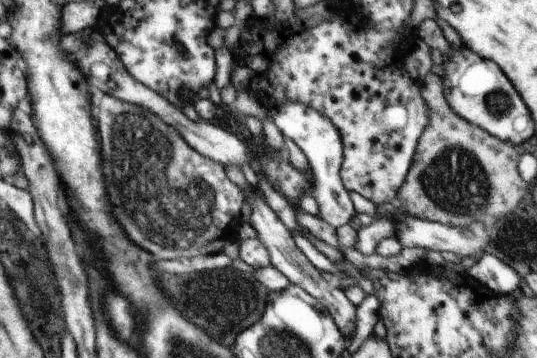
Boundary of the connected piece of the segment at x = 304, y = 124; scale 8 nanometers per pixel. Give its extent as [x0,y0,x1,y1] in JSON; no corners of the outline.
[267,102,356,229]

